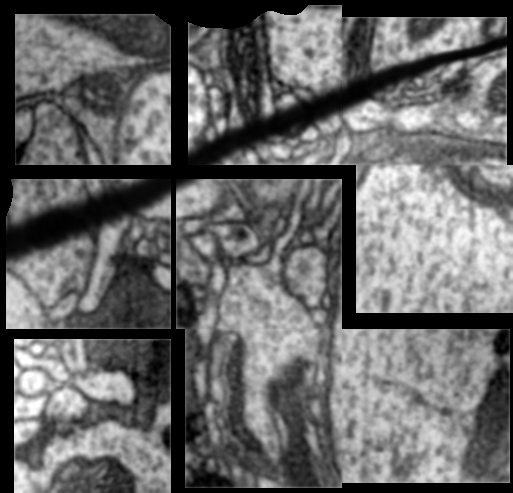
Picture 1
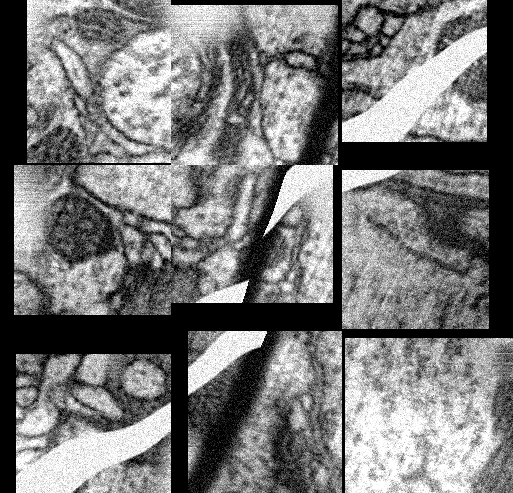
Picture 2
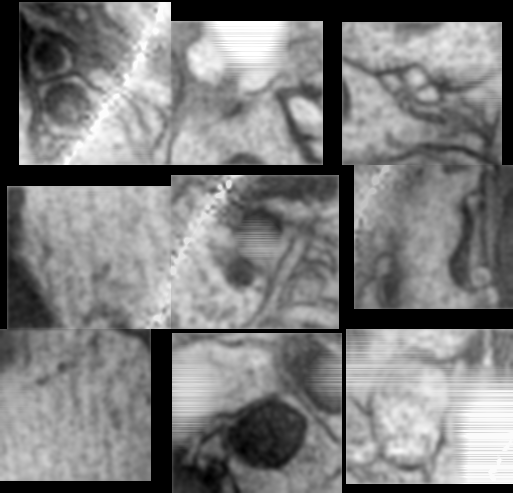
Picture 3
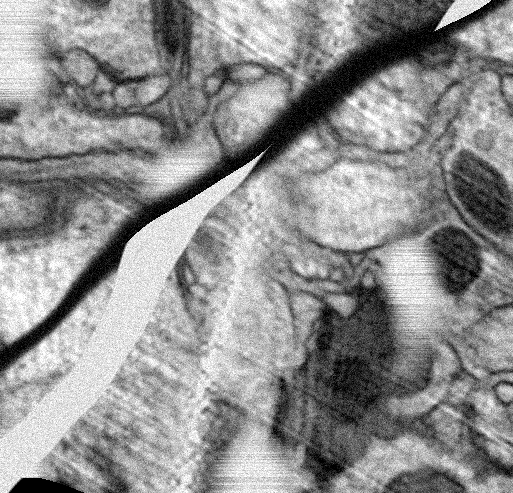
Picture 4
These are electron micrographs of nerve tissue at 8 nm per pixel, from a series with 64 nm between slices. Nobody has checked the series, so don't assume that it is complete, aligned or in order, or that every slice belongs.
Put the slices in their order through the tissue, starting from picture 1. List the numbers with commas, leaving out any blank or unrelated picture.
1, 4, 2, 3

